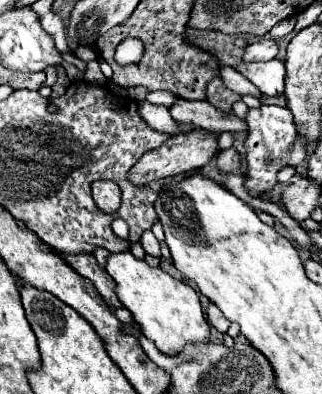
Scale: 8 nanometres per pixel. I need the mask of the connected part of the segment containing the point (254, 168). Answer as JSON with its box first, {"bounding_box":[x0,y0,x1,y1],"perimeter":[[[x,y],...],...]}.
{"bounding_box":[246,106,306,196],"perimeter":[[[260,106],[260,108],[248,108],[246,114],[248,124],[248,140],[246,140],[246,160],[248,160],[248,176],[246,176],[246,188],[260,196],[266,190],[274,188],[276,174],[284,166],[296,166],[304,162],[306,158],[306,144],[296,142],[296,126],[292,120],[292,114],[288,108],[280,106]]]}

